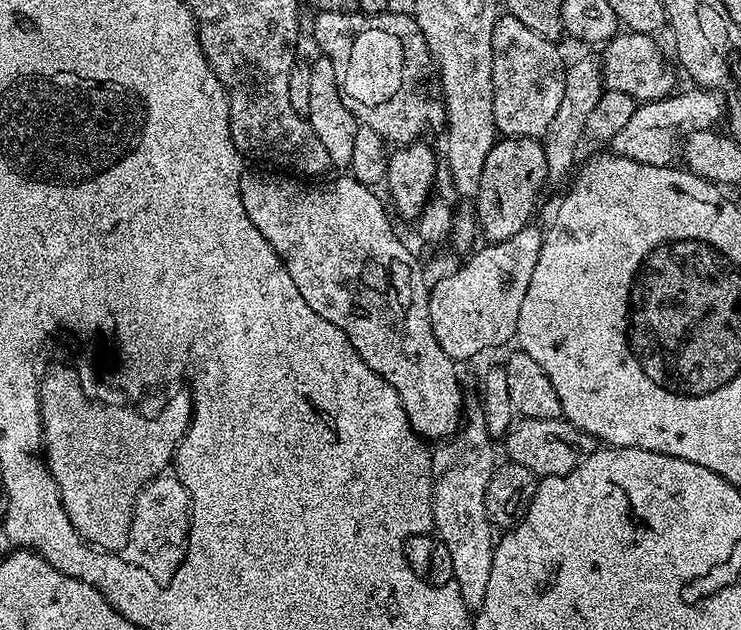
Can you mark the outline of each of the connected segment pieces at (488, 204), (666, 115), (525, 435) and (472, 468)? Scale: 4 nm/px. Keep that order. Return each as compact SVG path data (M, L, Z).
M531 136L497 139L490 154L486 154L486 166L482 166L478 194L474 197L474 211L483 239L497 244L514 238L518 230L529 227L531 220L528 219L536 208L536 195L549 180L546 150L539 139Z
M699 86L693 87L691 90L693 92L684 92L681 96L679 94L667 96L665 100L649 100L637 103L634 115L627 121L627 125L618 134L614 135L610 141L611 151L617 156L625 156L634 162L642 162L646 166L671 165L675 161L672 160L675 156L677 159L678 141L681 137L693 132L707 132L715 129L717 127L716 119L719 116L721 119L722 116L722 100L717 93Z
M566 418L559 420L526 420L517 419L502 440L504 452L511 463L526 466L537 478L550 476L571 476L574 469L590 454L598 451L595 436L586 434Z
M474 402L469 408L467 405L466 411L462 416L462 423L460 427L456 429L455 434L447 437L443 442L437 443L430 452L432 458L432 522L434 525L434 532L438 537L439 543L444 544L446 550L450 550L450 558L454 558L454 574L452 575L454 586L462 594L462 602L466 602L466 606L470 610L475 610L482 606L482 598L486 598L486 586L492 581L492 550L494 547L494 536L492 540L492 532L494 533L494 528L486 514L486 486L490 486L492 471L498 466L498 459L496 460L496 452L492 449L492 445L494 445L494 439L491 434L487 432L487 422L486 418L483 416L481 405Z

